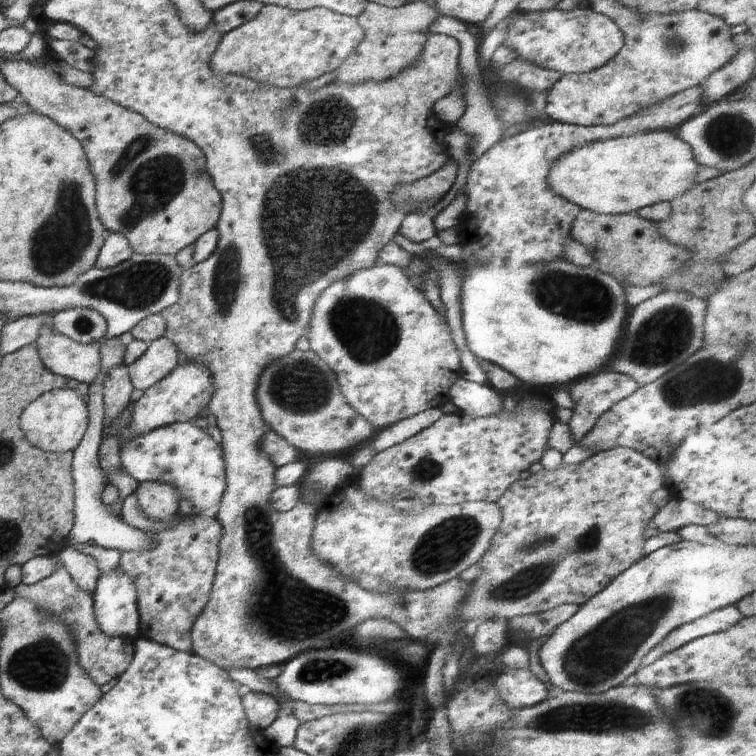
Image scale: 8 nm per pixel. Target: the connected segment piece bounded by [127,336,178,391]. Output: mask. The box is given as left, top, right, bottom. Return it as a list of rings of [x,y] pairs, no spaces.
[[[164,336],[149,343],[148,350],[127,369],[134,388],[146,390],[166,377],[178,365],[177,346]]]

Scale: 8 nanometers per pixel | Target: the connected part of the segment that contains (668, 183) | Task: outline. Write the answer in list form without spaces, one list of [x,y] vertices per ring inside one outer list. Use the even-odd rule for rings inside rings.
[[[653,130],[636,133],[627,137],[618,137],[607,141],[589,143],[566,153],[553,164],[548,175],[550,188],[561,197],[603,215],[636,213],[641,208],[671,202],[689,191],[697,180],[697,166],[692,147],[684,142],[673,130]]]

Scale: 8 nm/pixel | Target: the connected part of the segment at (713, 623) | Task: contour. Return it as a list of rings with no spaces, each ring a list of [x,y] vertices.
[[[737,605],[709,612],[695,621],[683,624],[679,629],[668,633],[662,642],[659,642],[643,658],[644,664],[650,664],[658,660],[662,655],[679,649],[691,640],[717,633],[734,626],[743,616]]]

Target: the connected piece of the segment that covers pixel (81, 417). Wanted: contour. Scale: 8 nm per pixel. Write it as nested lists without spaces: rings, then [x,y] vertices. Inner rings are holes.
[[[83,385],[76,389],[45,392],[23,410],[19,420],[27,441],[47,453],[73,452],[80,444],[88,423],[89,410]]]

